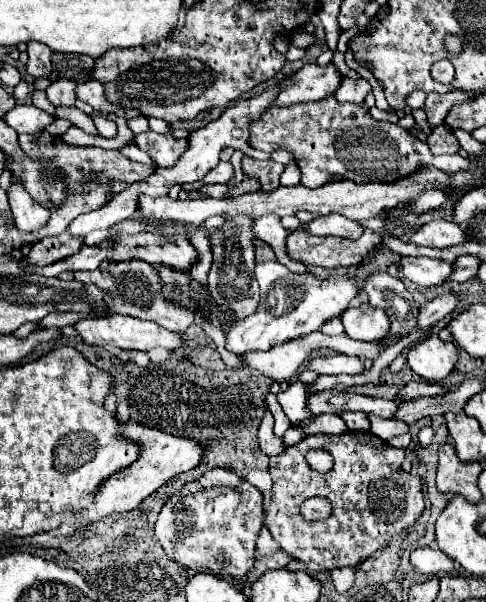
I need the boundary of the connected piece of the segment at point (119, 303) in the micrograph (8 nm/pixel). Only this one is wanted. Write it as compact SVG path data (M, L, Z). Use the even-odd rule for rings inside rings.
M121 261L111 265L107 271L95 269L95 271L77 271L75 279L81 283L95 283L99 289L107 289L107 299L105 303L113 313L121 315L131 315L137 319L149 319L159 323L161 327L169 331L183 331L193 323L193 313L189 309L183 309L175 303L169 303L167 299L161 297L161 285L159 285L159 275L153 265L143 263L143 261Z

